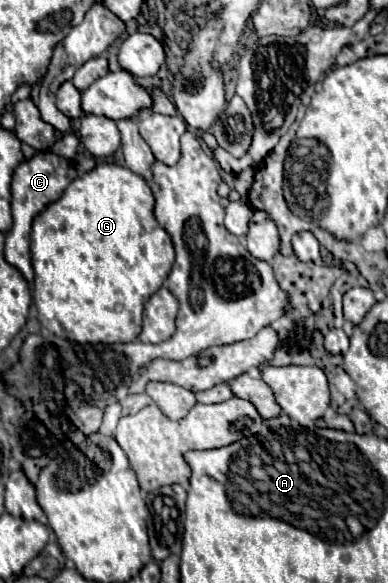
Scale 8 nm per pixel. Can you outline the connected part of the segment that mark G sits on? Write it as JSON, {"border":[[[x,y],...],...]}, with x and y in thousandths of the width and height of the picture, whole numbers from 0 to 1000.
{"border":[[[258,278],[211,305],[196,305],[155,343],[93,370],[82,384],[88,521],[119,566],[201,590],[299,590],[356,580],[371,521],[423,487],[448,453],[448,422],[397,370],[397,350],[397,333],[361,298],[304,281]]]}

